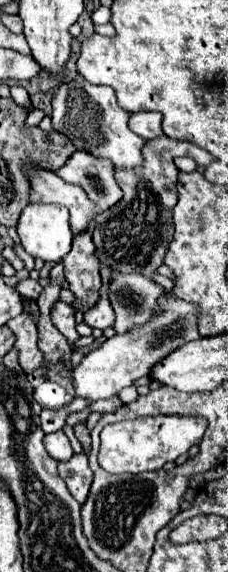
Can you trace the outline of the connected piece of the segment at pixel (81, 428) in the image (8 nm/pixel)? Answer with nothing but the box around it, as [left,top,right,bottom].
[74,423,90,453]

